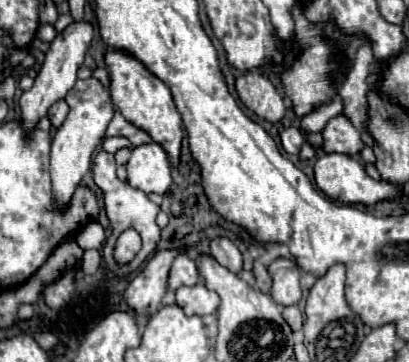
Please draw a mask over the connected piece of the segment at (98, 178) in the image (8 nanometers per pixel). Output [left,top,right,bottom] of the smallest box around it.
[92,149,160,277]

